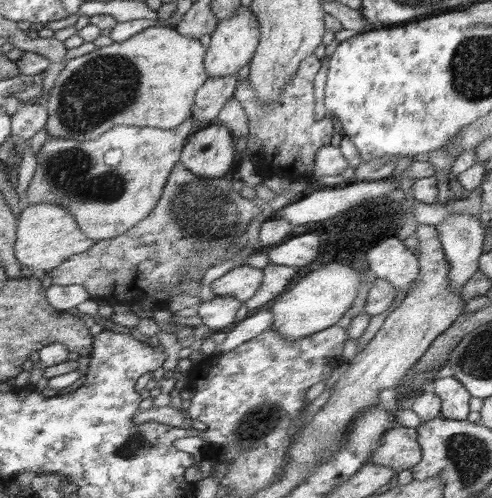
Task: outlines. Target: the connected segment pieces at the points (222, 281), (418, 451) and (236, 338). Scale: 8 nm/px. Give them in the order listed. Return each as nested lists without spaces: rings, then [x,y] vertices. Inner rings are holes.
[[[243,264],[236,266],[230,273],[224,274],[212,282],[214,296],[230,296],[242,304],[259,291],[263,284],[263,270]]]
[[[400,425],[384,432],[379,447],[372,452],[368,462],[390,467],[399,473],[415,467],[422,459],[423,449],[416,428]]]
[[[270,309],[251,312],[249,316],[238,322],[234,330],[227,332],[227,337],[221,344],[216,344],[213,354],[220,355],[234,350],[240,344],[244,344],[244,342],[248,342],[258,334],[270,329],[270,324],[272,324],[272,311]]]

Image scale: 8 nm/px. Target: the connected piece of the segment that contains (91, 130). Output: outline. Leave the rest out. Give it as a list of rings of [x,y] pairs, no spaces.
[[[150,26],[146,30],[142,30],[140,34],[124,40],[124,42],[113,42],[109,46],[96,47],[94,51],[80,57],[71,59],[65,63],[65,67],[58,74],[54,81],[54,87],[50,89],[48,102],[46,102],[46,110],[48,112],[48,121],[46,129],[49,138],[60,138],[61,140],[96,140],[102,134],[106,134],[114,127],[134,126],[136,128],[160,128],[171,130],[182,126],[185,122],[189,122],[192,115],[192,107],[195,104],[195,96],[198,90],[207,82],[208,73],[206,69],[206,46],[200,43],[200,39],[196,37],[187,37],[183,33],[179,33],[175,28],[167,26]]]

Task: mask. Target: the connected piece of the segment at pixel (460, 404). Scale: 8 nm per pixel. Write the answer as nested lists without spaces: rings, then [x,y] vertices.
[[[448,373],[438,376],[429,387],[440,398],[442,417],[467,419],[471,394],[456,378]]]

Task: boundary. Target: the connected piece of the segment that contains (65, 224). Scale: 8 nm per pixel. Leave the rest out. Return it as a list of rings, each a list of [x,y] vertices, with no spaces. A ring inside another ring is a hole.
[[[58,204],[28,205],[20,214],[16,236],[18,263],[34,271],[52,271],[73,255],[87,252],[95,244],[95,241],[79,227],[72,213]]]

